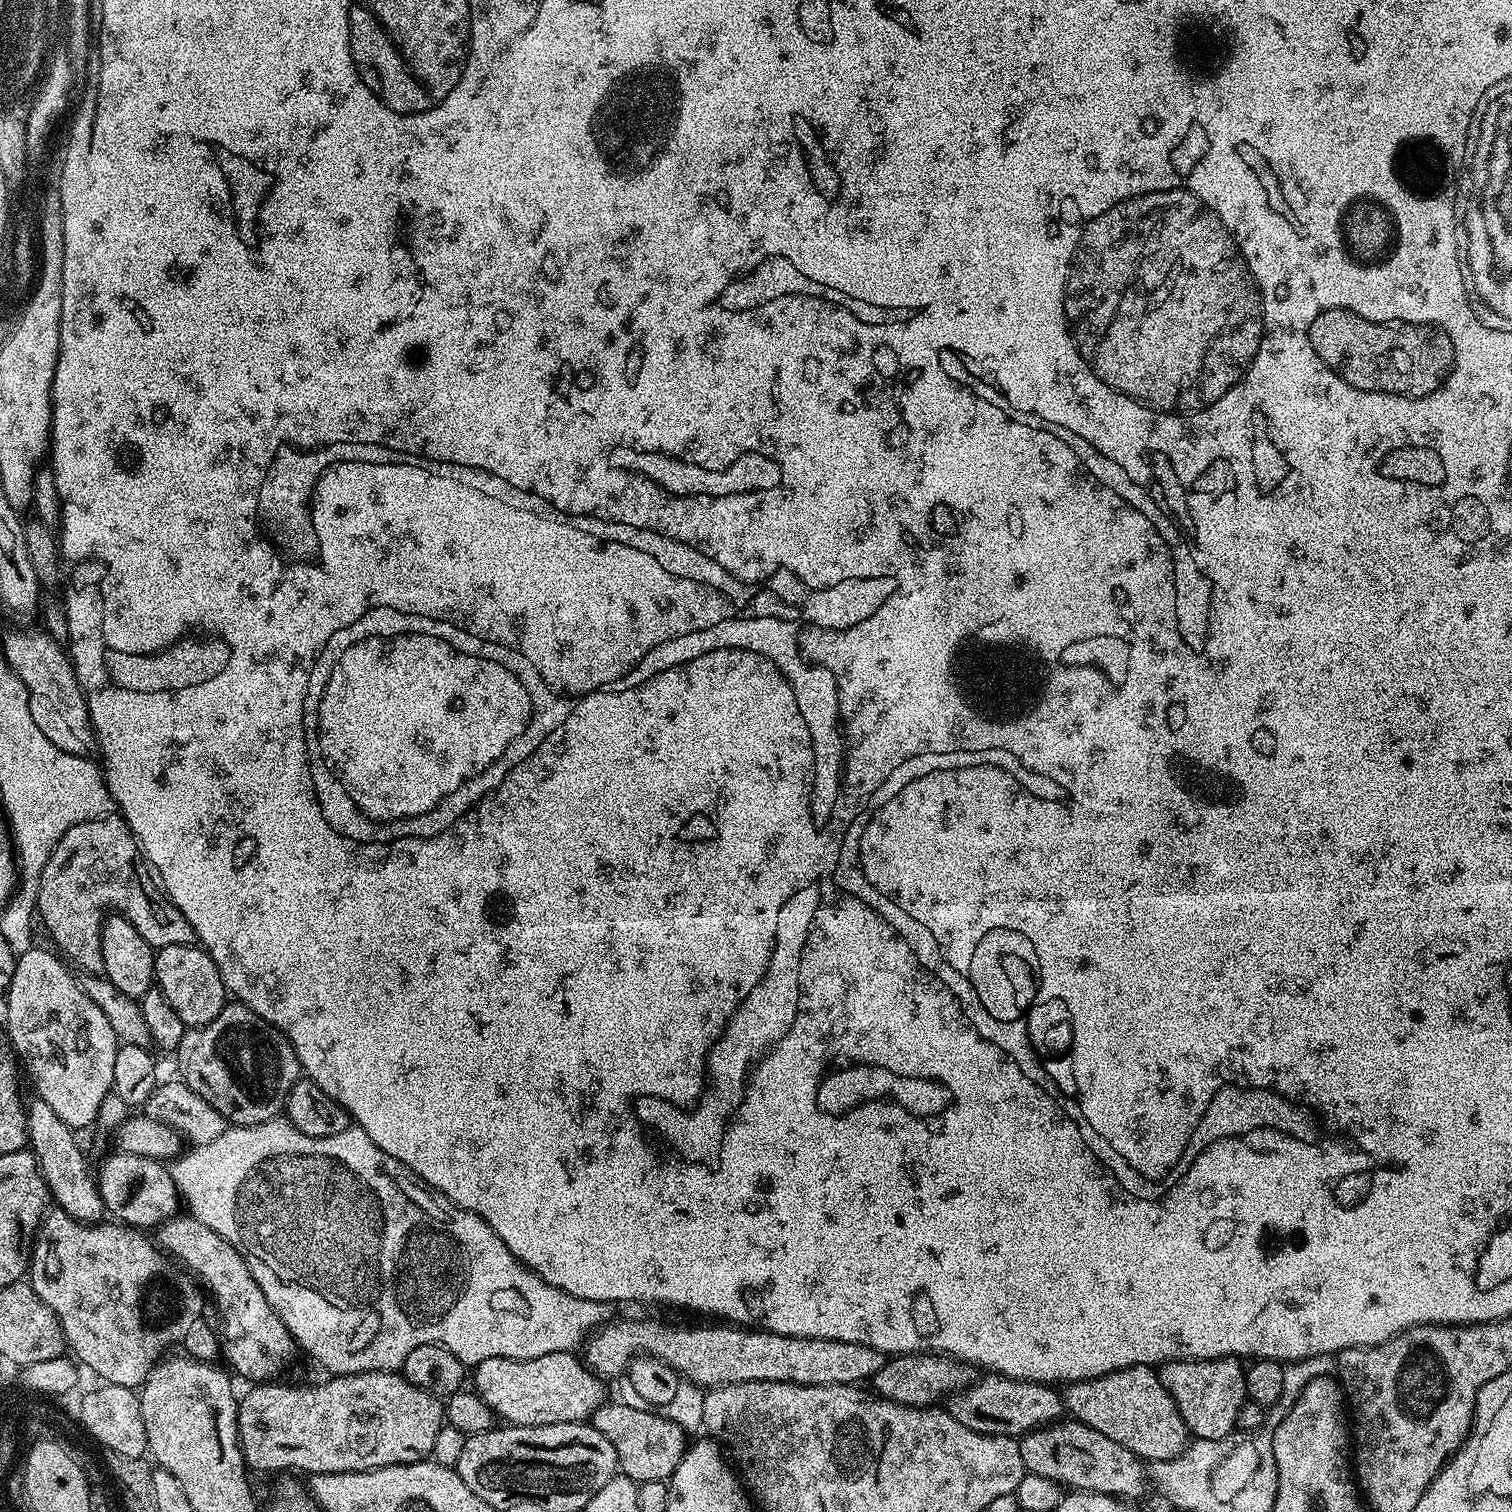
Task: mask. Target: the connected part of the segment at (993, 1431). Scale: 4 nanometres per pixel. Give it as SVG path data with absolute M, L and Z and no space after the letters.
M995 1374L981 1376L984 1376L981 1380L973 1379L967 1388L952 1393L946 1400L948 1413L958 1422L962 1422L962 1426L978 1434L1023 1438L1035 1428L1057 1423L1065 1415L1064 1397L1051 1384L1015 1380Z

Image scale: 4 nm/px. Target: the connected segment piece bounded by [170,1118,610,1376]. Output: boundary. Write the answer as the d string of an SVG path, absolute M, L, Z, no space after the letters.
M286 1118L267 1120L261 1124L237 1124L229 1126L222 1135L214 1138L214 1142L189 1147L171 1161L170 1171L176 1189L180 1192L180 1199L190 1215L198 1222L210 1226L214 1234L226 1238L230 1246L240 1251L248 1263L254 1282L262 1286L266 1302L270 1302L278 1318L282 1318L286 1330L290 1330L297 1345L303 1351L305 1348L328 1371L325 1373L332 1376L349 1376L359 1372L395 1372L403 1369L406 1354L410 1354L410 1350L418 1350L418 1346L427 1344L446 1346L465 1366L475 1366L486 1358L533 1360L542 1358L542 1354L579 1349L597 1328L607 1324L610 1319L609 1305L586 1298L574 1298L574 1294L566 1294L535 1276L532 1269L514 1258L506 1242L498 1238L498 1234L481 1216L460 1208L435 1188L428 1187L405 1164L398 1162L398 1158L390 1158L386 1150L374 1146L374 1142L370 1142L370 1134L358 1127L349 1126L342 1130L342 1134L311 1136L302 1134L302 1130L298 1130Z

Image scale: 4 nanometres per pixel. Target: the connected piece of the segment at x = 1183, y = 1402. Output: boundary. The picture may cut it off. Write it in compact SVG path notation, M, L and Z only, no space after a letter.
M1222 1356L1217 1360L1169 1360L1159 1365L1158 1375L1195 1439L1225 1440L1237 1431L1238 1410L1246 1399L1244 1370L1237 1357Z

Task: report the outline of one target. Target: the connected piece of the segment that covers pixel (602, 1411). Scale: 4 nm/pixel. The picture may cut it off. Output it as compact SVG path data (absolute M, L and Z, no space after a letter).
M599 1404L590 1417L592 1428L604 1435L610 1441L610 1446L614 1446L618 1454L618 1468L623 1475L639 1485L655 1480L667 1481L678 1462L682 1462L684 1451L690 1443L689 1437L684 1437L683 1426L675 1424L670 1417L659 1416L656 1413L659 1411L632 1404Z

